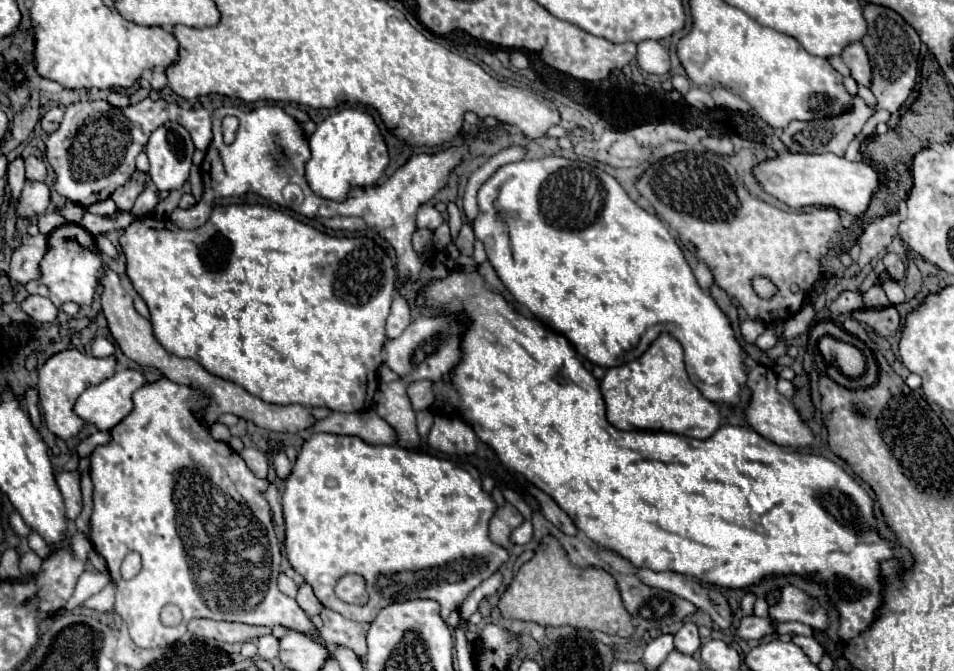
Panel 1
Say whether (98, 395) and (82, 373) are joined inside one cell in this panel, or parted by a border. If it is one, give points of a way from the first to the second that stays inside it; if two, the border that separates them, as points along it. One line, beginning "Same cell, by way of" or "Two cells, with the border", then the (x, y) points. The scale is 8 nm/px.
Two cells, with the border (87, 424), (74, 410), (77, 399), (90, 386), (100, 385), (104, 380), (111, 378), (118, 368)

